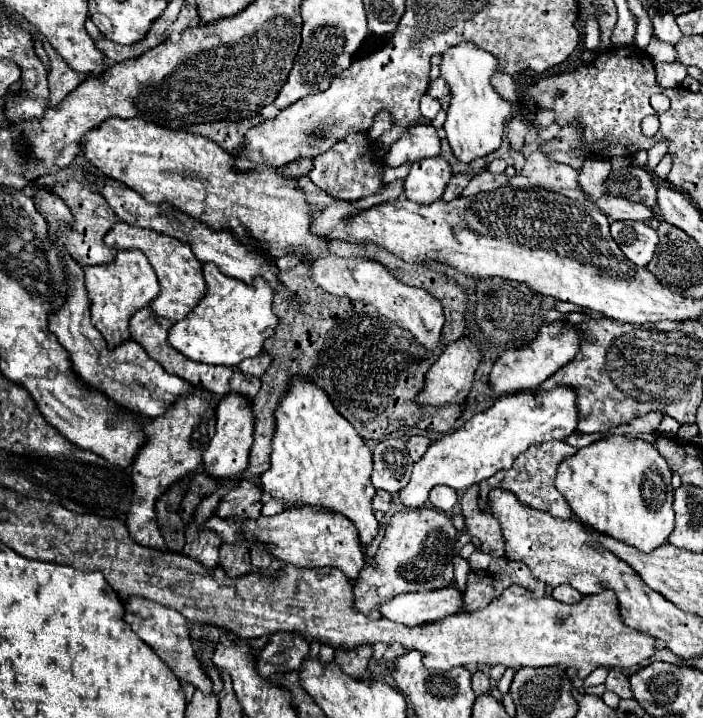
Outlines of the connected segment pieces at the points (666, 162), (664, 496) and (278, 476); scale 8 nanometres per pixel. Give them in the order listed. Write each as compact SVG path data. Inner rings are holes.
M666 153L666 157L656 165L654 175L656 175L658 179L666 179L666 175L670 173L670 169L672 169L672 155L670 155L670 153Z
M608 435L602 437L588 447L578 449L574 455L566 457L558 465L556 487L566 497L572 513L584 523L590 525L606 535L614 535L640 551L652 551L668 541L670 531L674 529L674 511L672 511L672 469L668 467L666 459L658 453L658 449L636 437L628 435Z
M304 375L290 377L288 387L282 393L278 407L274 411L274 421L276 421L276 429L274 429L274 437L272 437L270 469L266 473L262 473L262 477L260 477L262 491L270 493L272 497L288 501L290 505L312 505L312 507L320 505L330 511L338 511L338 513L346 515L350 521L354 521L354 525L360 533L362 545L368 547L368 543L378 533L378 521L374 517L374 509L370 503L374 497L374 491L376 491L370 481L372 453L370 453L364 437L360 437L356 433L356 429L336 411L328 393Z

